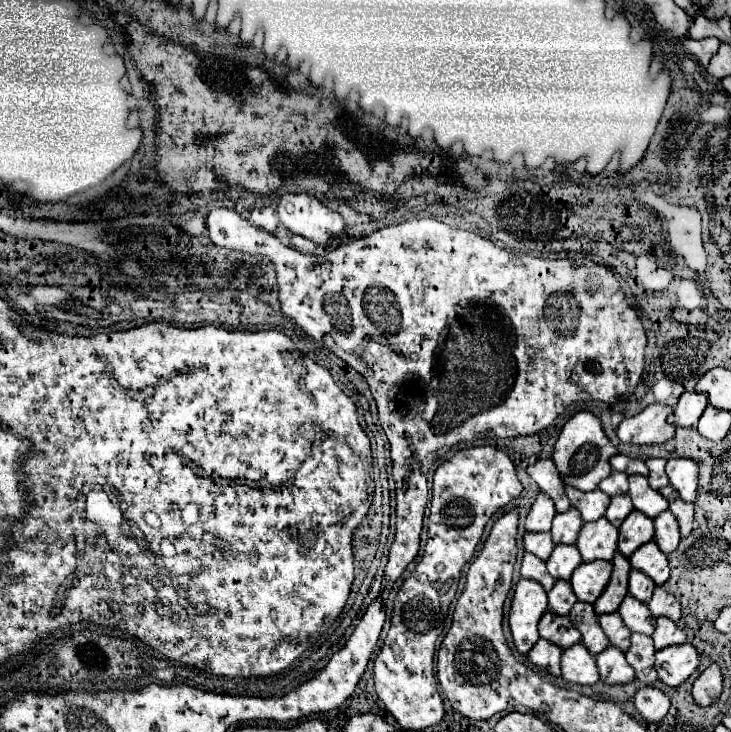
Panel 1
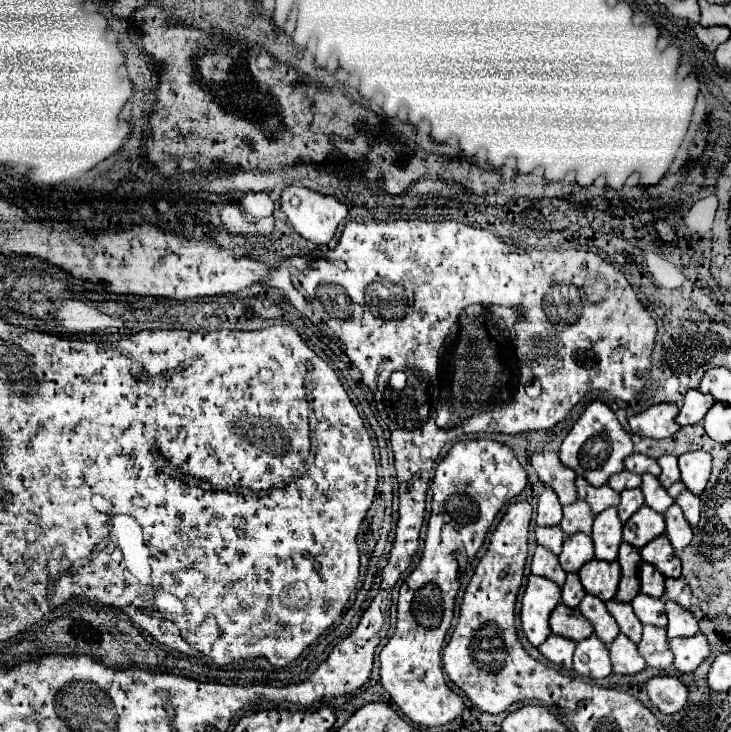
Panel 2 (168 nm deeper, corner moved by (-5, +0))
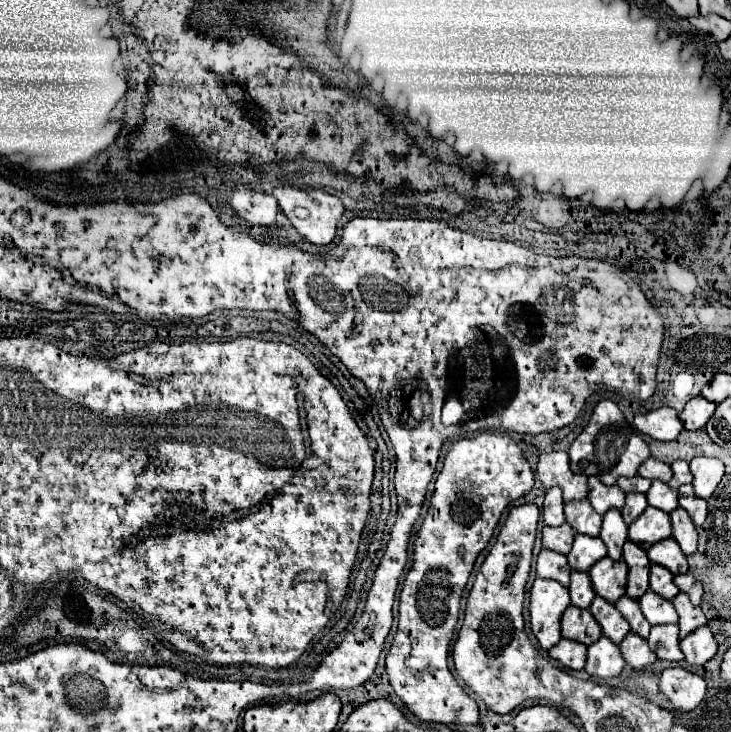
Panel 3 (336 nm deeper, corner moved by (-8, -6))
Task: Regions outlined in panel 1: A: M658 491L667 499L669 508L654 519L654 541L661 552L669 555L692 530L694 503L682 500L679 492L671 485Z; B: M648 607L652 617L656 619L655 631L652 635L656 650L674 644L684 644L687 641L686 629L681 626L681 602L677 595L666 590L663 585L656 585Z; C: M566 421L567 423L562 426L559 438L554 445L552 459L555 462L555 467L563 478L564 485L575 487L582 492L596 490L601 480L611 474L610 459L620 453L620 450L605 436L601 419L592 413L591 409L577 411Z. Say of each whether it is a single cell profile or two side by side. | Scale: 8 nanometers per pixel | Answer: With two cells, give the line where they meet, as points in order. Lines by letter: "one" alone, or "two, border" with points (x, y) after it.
A: two, border (668, 509), (674, 516), (682, 537)
B: two, border (656, 619), (661, 615), (665, 615), (680, 624)
C: one

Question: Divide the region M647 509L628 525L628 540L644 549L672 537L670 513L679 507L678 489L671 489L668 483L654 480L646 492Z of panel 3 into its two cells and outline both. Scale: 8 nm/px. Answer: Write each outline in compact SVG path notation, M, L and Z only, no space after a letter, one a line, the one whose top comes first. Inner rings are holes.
M654 480L650 489L646 492L648 505L655 506L663 512L671 513L675 508L679 507L678 489L671 489L668 483L661 480Z
M647 505L643 514L638 516L633 524L628 525L628 540L644 549L651 548L653 544L669 537L672 537L670 513L655 506Z

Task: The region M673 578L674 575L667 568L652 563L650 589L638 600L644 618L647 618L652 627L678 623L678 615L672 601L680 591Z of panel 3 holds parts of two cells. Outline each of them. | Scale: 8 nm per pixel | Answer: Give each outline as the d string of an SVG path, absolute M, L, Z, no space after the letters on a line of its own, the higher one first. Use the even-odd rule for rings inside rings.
M652 563L649 579L650 590L653 590L662 598L673 601L673 598L680 592L679 587L674 584L673 578L674 575L667 568Z
M648 589L638 600L640 610L651 626L678 623L678 615L672 601L662 598L653 590Z

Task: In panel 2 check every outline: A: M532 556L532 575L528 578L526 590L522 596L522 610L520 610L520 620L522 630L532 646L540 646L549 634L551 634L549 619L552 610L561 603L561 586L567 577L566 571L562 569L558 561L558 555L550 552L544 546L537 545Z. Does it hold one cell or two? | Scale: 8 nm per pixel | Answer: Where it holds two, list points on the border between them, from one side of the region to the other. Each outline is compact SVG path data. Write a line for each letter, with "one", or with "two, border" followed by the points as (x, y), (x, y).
A: two, border (532, 575), (547, 577), (560, 587)

